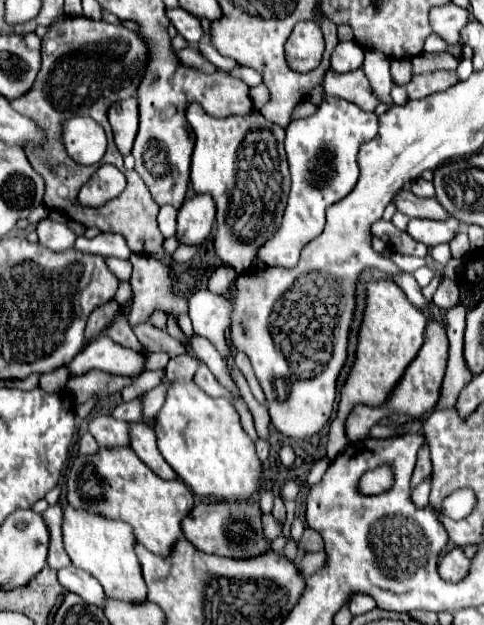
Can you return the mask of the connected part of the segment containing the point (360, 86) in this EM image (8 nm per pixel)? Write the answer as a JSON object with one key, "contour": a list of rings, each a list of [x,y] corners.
{"contour":[[[328,68],[324,74],[322,88],[324,88],[324,94],[332,94],[332,96],[350,100],[350,102],[362,106],[362,110],[374,112],[374,108],[380,104],[378,96],[370,88],[370,82],[368,82],[362,68],[342,72],[342,74]]]}

